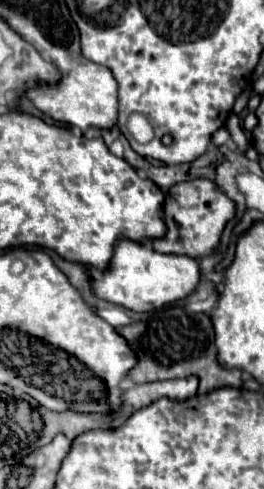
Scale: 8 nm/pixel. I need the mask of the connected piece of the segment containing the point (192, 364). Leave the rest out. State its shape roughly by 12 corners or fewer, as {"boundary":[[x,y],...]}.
{"boundary":[[182,304],[116,328],[136,384],[200,378],[200,394],[242,386],[216,362],[208,314]]}

